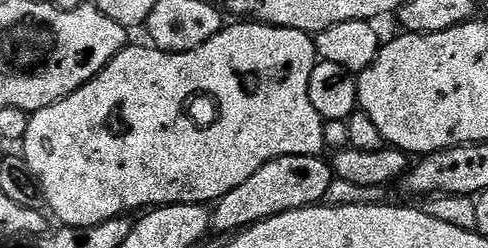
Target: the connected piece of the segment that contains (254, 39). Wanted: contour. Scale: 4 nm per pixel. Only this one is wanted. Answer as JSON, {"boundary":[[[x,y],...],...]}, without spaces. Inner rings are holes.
{"boundary":[[[234,22],[231,26],[223,27],[216,38],[204,42],[196,50],[187,52],[162,52],[159,48],[133,48],[127,46],[122,49],[96,78],[92,78],[80,90],[65,96],[52,106],[33,113],[28,122],[28,134],[20,142],[21,155],[26,157],[32,174],[42,187],[45,203],[50,204],[49,211],[65,227],[87,228],[96,226],[100,222],[108,222],[117,216],[126,216],[130,212],[139,210],[153,210],[163,204],[204,204],[213,205],[228,190],[236,190],[240,182],[248,182],[260,166],[272,162],[281,156],[322,156],[326,143],[324,142],[324,121],[320,114],[316,114],[316,106],[312,106],[312,98],[308,98],[308,82],[312,78],[312,70],[318,65],[318,51],[314,45],[314,36],[309,32],[292,30],[291,28],[274,28],[271,24],[257,22]]]}

